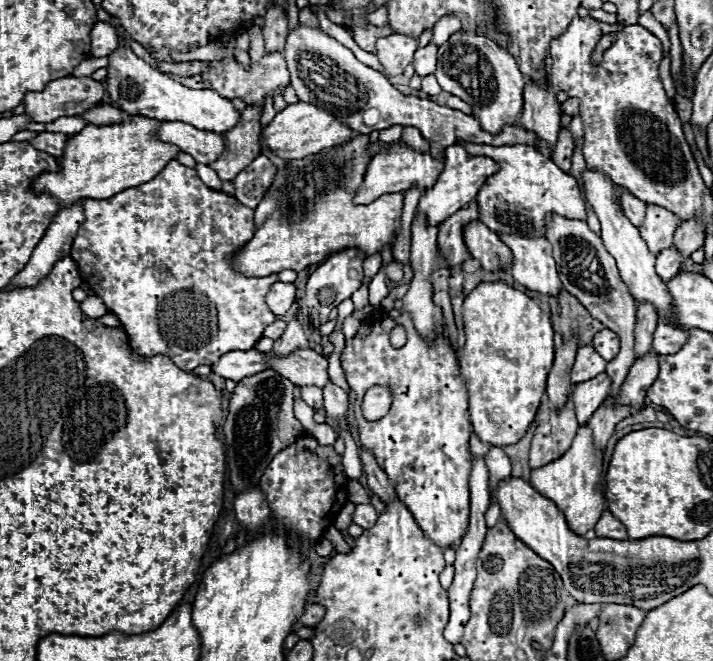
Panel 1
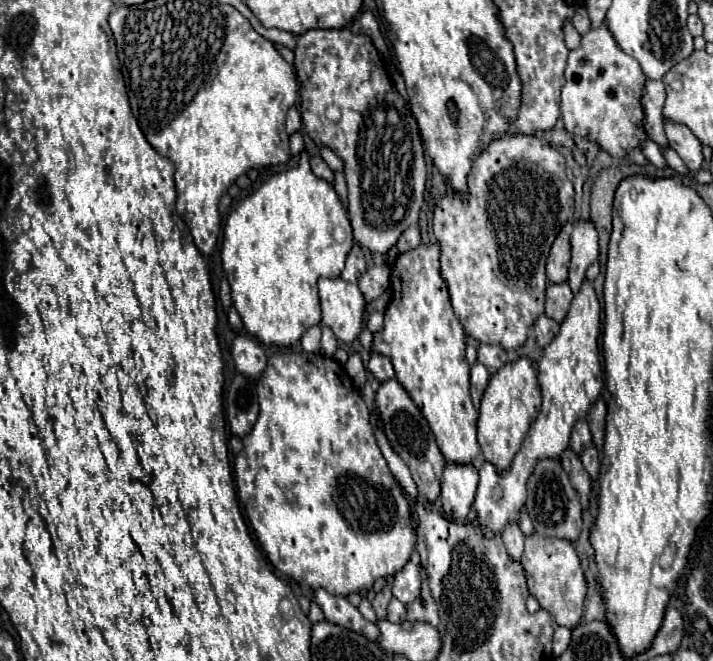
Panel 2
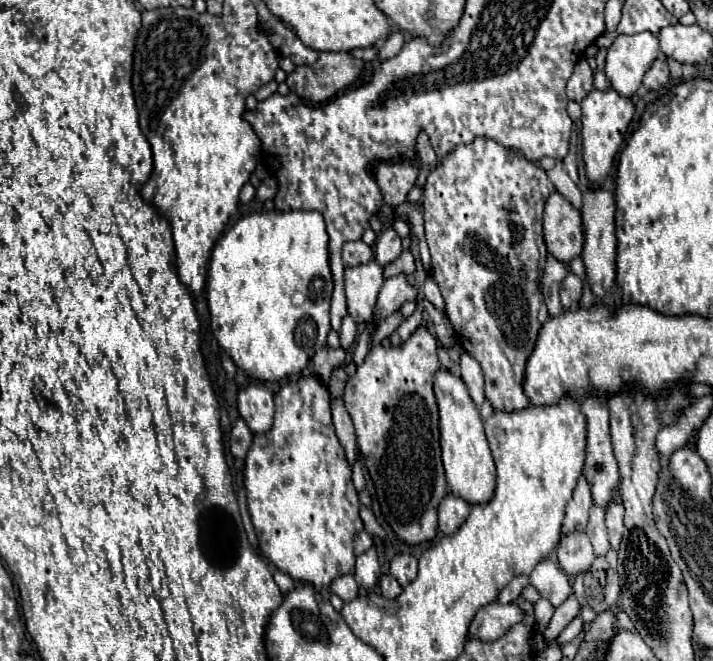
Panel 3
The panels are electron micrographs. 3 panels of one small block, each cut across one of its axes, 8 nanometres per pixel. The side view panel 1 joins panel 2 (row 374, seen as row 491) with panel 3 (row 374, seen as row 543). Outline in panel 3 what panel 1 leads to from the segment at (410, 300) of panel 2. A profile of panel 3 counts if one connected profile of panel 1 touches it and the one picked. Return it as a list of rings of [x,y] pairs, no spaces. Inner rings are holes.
[[[440,368],[434,374],[434,394],[440,412],[440,448],[448,486],[452,494],[468,500],[468,504],[484,504],[492,498],[496,486],[496,468],[484,436],[480,414],[468,394],[464,380],[454,376],[448,368]]]

